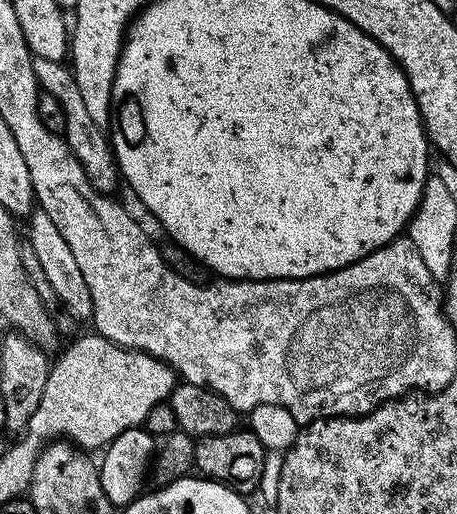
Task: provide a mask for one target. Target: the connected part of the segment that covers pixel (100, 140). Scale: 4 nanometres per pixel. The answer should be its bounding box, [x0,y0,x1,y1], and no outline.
[33,58,119,193]

